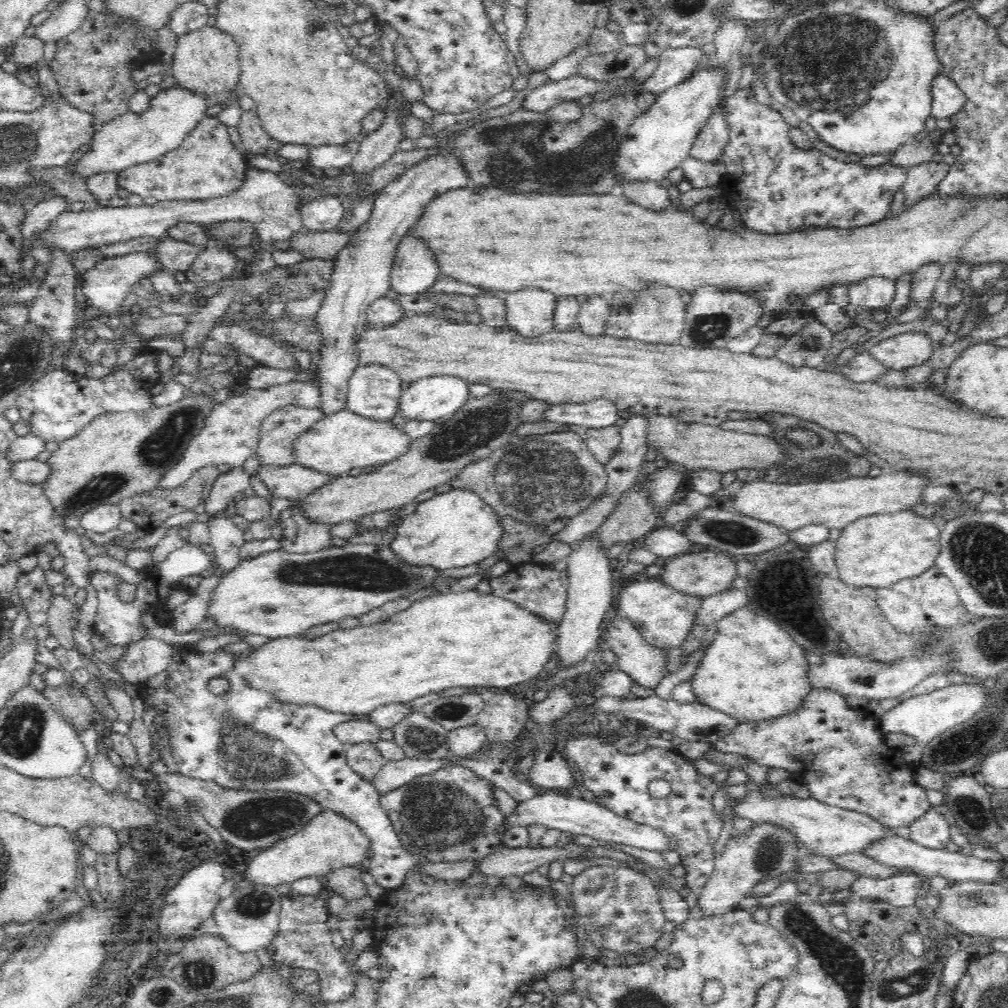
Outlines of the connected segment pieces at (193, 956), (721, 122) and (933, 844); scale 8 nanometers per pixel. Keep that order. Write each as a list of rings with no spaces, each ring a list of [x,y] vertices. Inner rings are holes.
[[[210,933],[188,939],[178,957],[176,968],[170,970],[172,979],[176,980],[188,992],[218,991],[223,989],[228,982],[232,984],[250,980],[265,967],[256,950],[240,952],[219,935],[211,935]]]
[[[721,112],[712,115],[707,126],[700,132],[689,153],[692,159],[714,164],[724,158],[724,152],[728,150],[731,141],[728,123]]]
[[[932,807],[926,814],[908,824],[909,839],[926,848],[944,849],[951,841],[950,823]]]

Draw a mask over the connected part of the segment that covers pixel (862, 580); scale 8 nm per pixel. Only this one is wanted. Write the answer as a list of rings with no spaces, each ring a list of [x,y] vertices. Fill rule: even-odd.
[[[914,511],[868,515],[852,521],[852,524],[841,529],[841,535],[835,542],[838,578],[846,584],[874,589],[886,588],[888,584],[894,584],[896,580],[918,576],[934,566],[934,560],[941,548],[939,543],[941,529],[932,521],[932,518],[920,516]]]

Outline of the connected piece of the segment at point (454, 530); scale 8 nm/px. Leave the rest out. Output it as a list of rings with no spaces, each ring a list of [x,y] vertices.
[[[452,488],[448,492],[436,493],[431,499],[423,501],[416,506],[416,509],[402,519],[395,529],[396,538],[392,541],[391,547],[399,552],[400,556],[407,557],[412,564],[435,564],[438,568],[458,568],[477,564],[485,558],[492,556],[499,550],[503,536],[506,535],[502,516],[496,512],[492,505],[488,504],[475,489]]]

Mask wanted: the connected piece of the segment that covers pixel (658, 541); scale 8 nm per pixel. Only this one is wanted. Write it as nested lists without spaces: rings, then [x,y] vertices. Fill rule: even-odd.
[[[678,526],[657,527],[646,534],[645,547],[660,558],[671,559],[684,555],[689,552],[690,546],[691,542],[684,533],[678,530]]]

